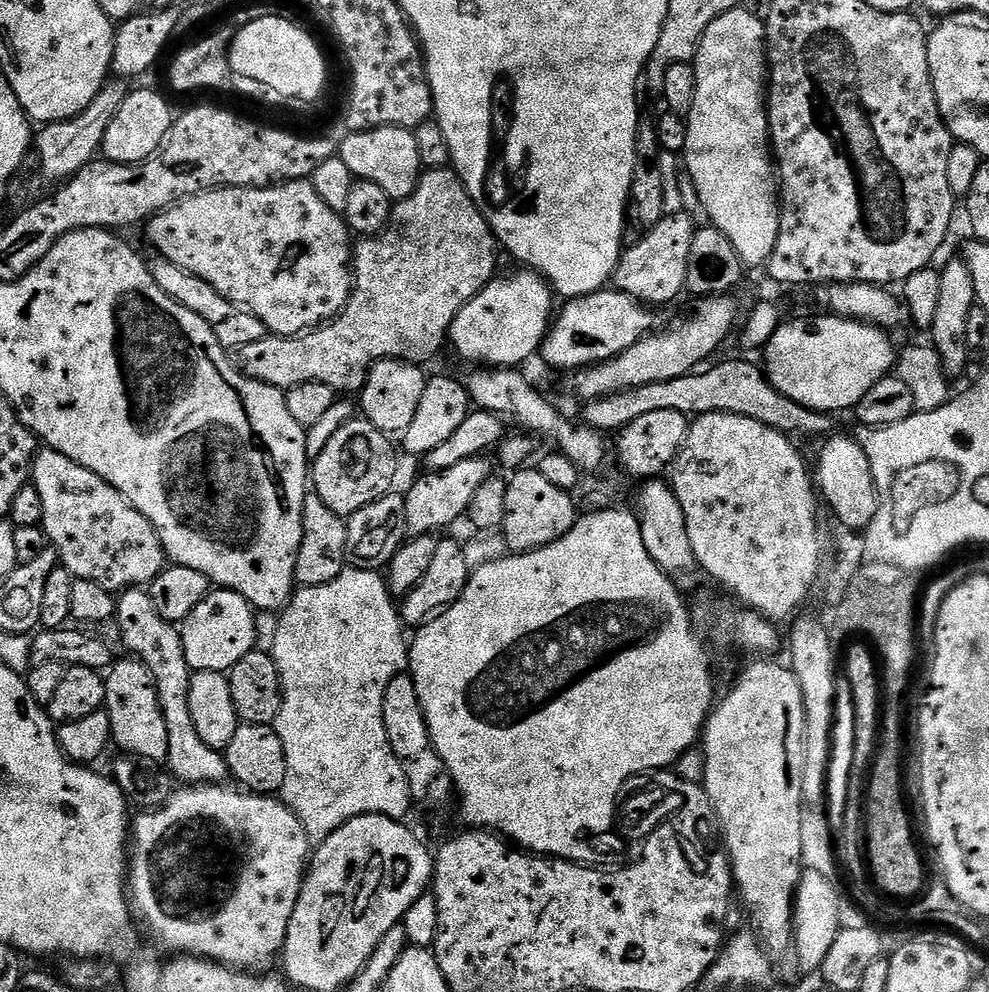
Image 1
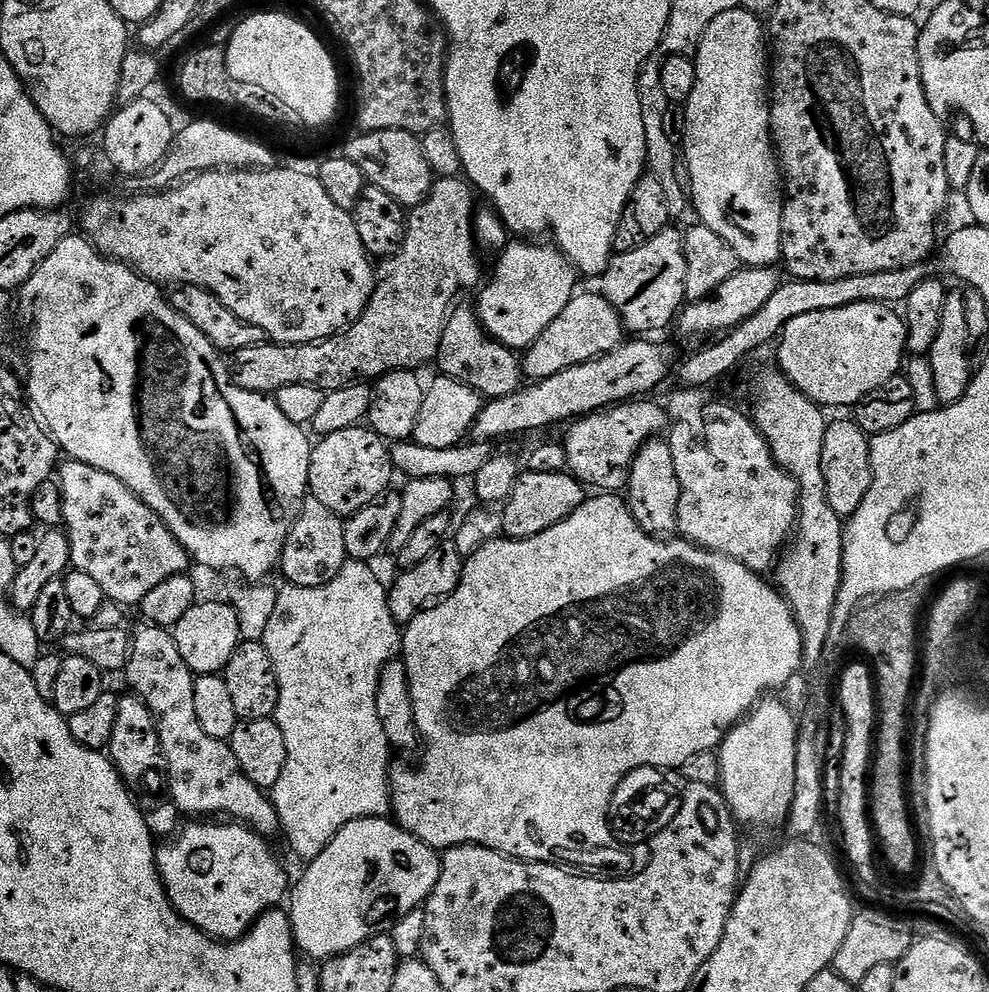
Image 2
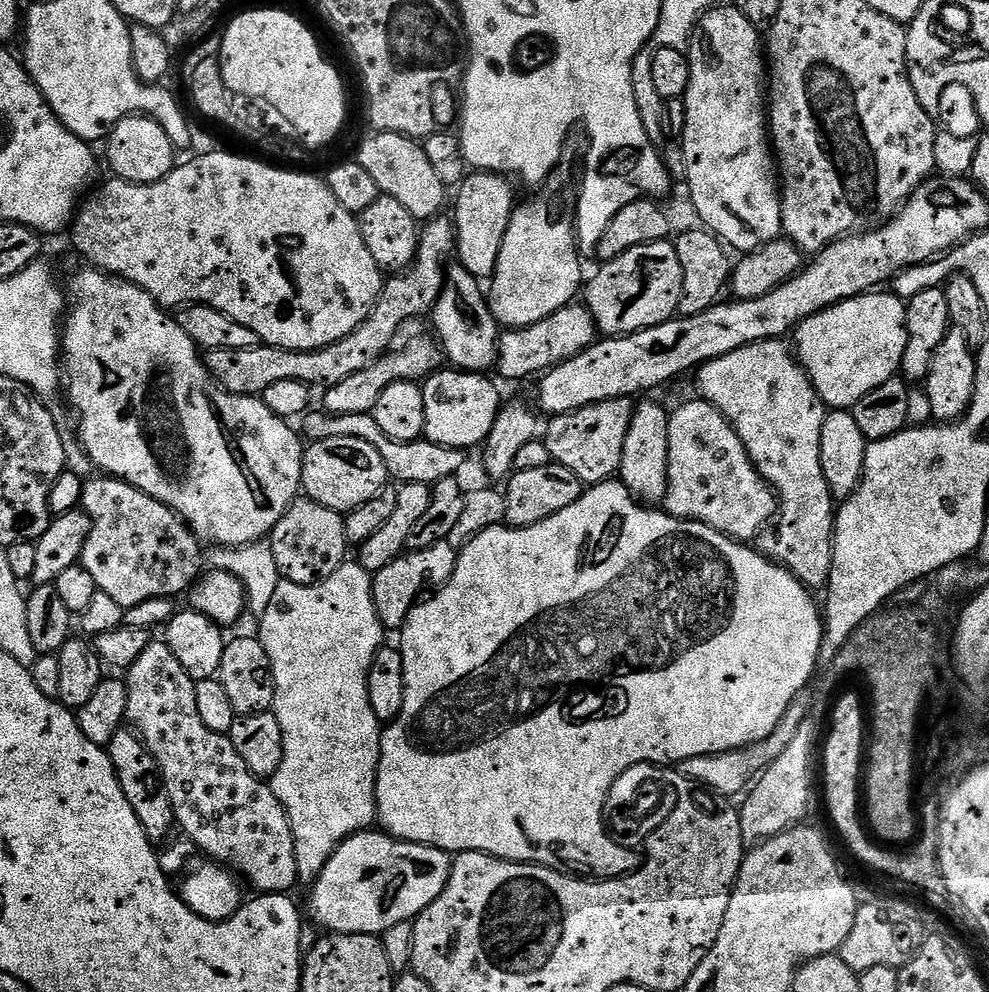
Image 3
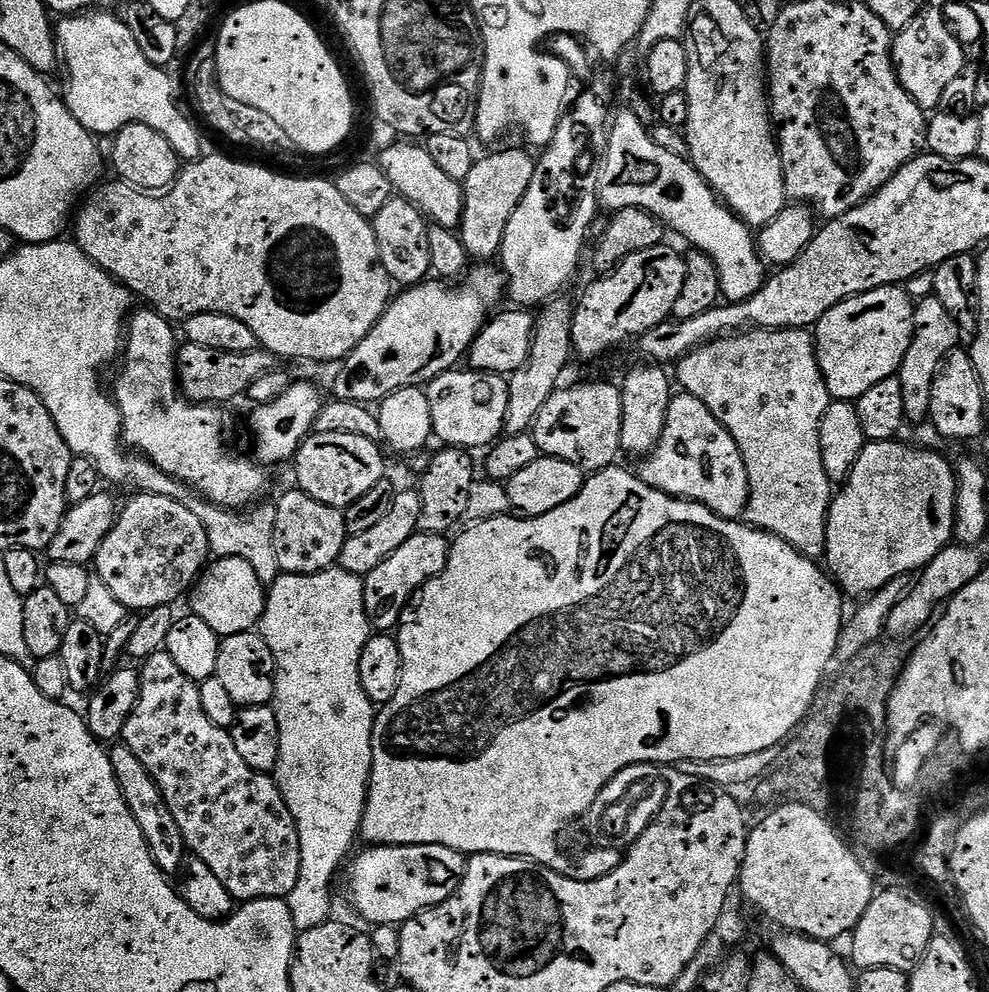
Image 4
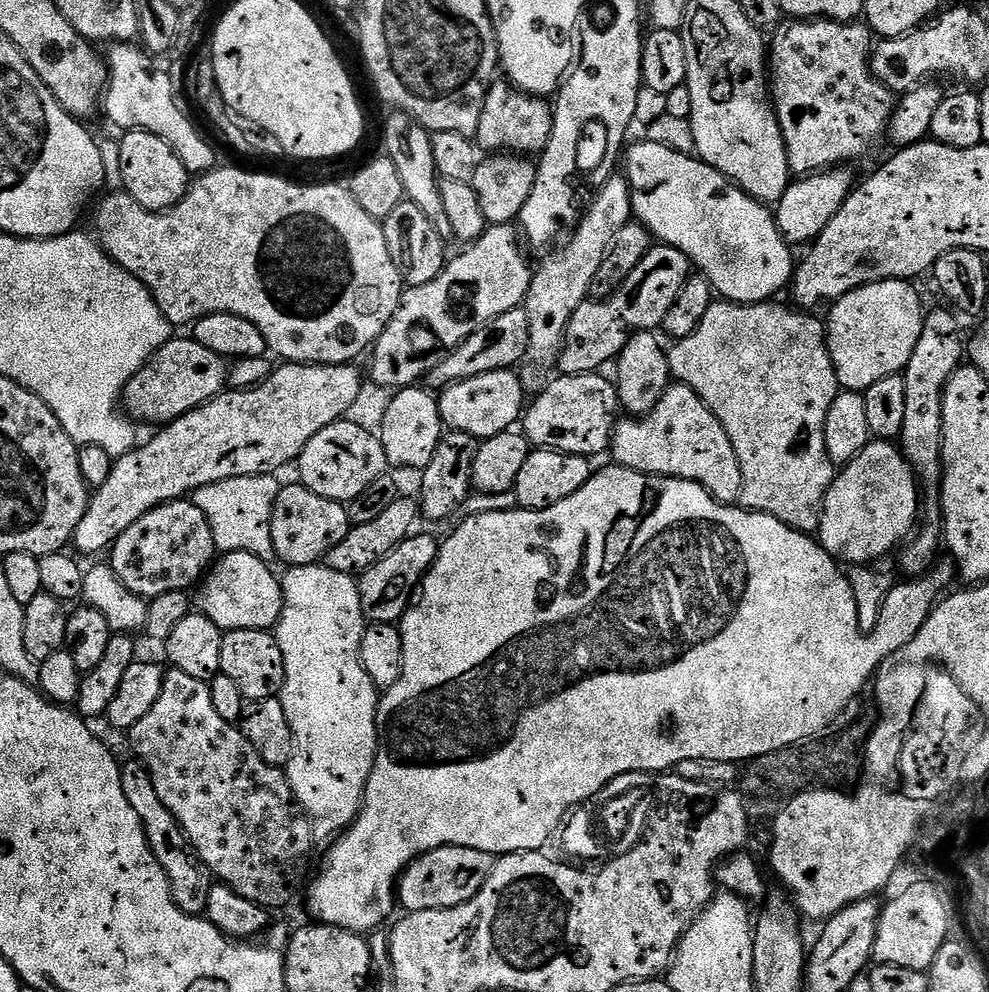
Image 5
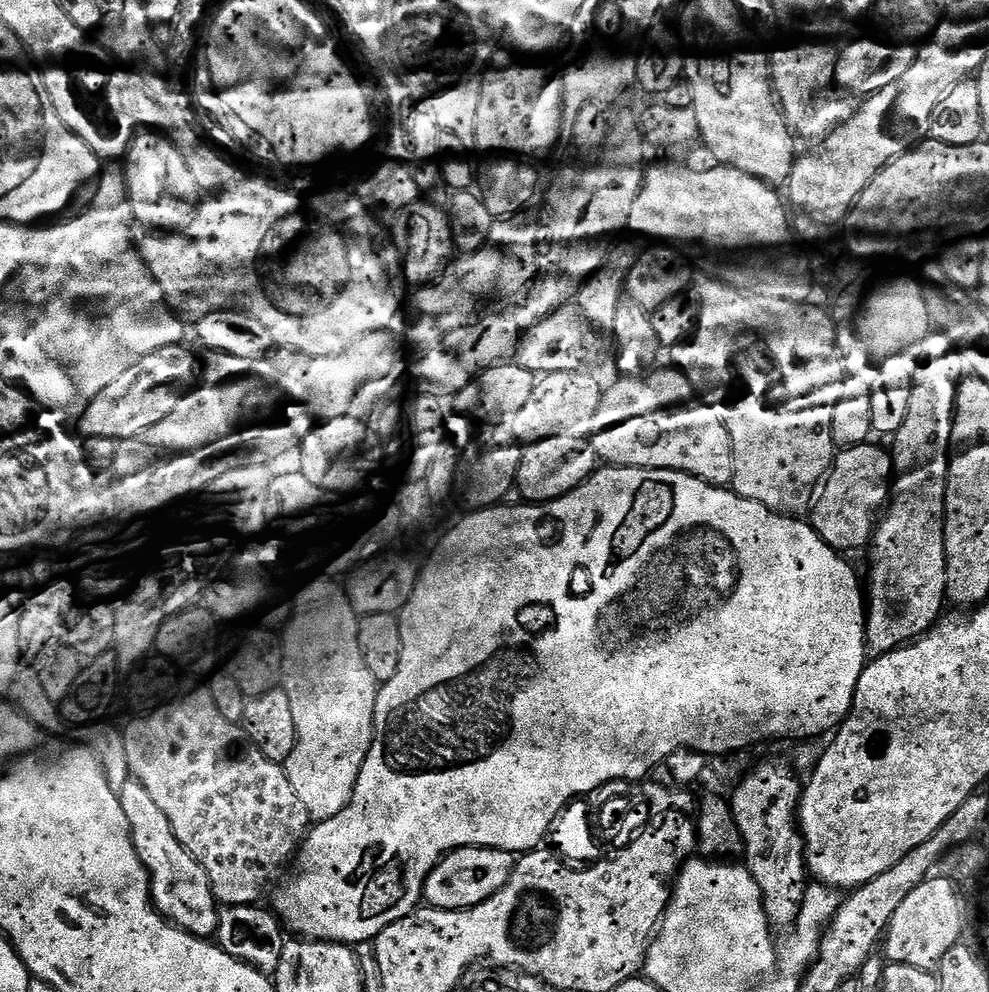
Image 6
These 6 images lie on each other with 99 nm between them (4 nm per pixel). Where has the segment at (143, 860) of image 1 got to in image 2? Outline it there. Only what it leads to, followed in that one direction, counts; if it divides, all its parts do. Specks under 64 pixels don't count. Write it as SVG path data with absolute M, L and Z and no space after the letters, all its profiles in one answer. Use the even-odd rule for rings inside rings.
M188 822L188 825L181 827L167 842L161 843L156 850L156 871L160 873L160 881L164 883L164 892L170 898L170 902L178 910L178 914L182 918L186 918L186 922L190 922L198 930L202 930L205 934L212 937L213 940L239 940L241 936L245 936L252 929L257 918L262 914L279 909L280 904L285 903L286 897L290 892L290 880L288 884L288 876L284 873L284 868L280 865L280 860L276 857L276 852L271 848L269 841L260 833L252 831L251 827L245 826L239 822Z

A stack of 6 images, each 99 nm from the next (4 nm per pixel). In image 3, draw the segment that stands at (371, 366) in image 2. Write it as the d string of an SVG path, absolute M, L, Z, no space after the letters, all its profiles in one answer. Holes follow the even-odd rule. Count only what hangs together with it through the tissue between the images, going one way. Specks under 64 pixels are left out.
M441 214L427 221L420 234L420 249L415 262L404 272L389 275L385 279L376 307L346 338L313 352L272 348L268 344L246 350L214 350L206 356L208 371L227 392L239 396L259 397L266 386L274 386L274 382L302 382L309 386L341 384L385 355L395 345L392 343L407 320L427 317L436 307L436 300L444 288L446 265L453 255L455 242L456 226L447 215Z

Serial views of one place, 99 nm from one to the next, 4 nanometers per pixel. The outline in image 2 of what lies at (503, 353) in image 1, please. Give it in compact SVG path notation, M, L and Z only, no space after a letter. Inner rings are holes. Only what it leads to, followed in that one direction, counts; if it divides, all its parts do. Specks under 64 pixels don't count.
M516 242L520 244L509 243L507 247L499 253L500 261L496 264L496 273L492 276L492 281L485 283L479 289L480 304L478 311L480 313L480 322L484 329L492 335L499 344L513 350L526 350L566 310L566 306L572 301L574 293L577 291L576 279L578 273L572 267L572 263L567 260L559 248L551 243L540 244L544 242Z

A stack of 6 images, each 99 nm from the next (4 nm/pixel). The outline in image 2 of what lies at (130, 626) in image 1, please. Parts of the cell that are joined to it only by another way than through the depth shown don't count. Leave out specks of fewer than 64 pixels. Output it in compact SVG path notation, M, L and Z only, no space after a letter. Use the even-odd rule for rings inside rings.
M140 622L136 632L131 633L132 649L126 669L131 695L137 696L150 710L154 720L154 726L158 730L158 738L164 755L164 768L168 772L168 792L171 803L176 805L180 814L188 818L227 818L232 822L239 822L250 826L252 831L260 833L265 838L281 831L280 819L275 806L266 795L265 789L254 786L246 774L242 774L242 766L238 766L238 758L234 758L234 750L231 743L215 740L202 730L198 722L198 714L194 711L194 682L196 676L186 666L182 659L182 653L174 642L171 631L161 628L157 624Z

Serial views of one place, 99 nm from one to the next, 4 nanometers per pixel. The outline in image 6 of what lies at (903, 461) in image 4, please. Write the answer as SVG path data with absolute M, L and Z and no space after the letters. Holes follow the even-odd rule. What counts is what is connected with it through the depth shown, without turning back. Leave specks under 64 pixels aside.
M875 442L837 451L810 512L812 527L841 554L848 554L851 548L860 548L863 544L865 547L871 541L874 521L889 503L893 476L891 455Z

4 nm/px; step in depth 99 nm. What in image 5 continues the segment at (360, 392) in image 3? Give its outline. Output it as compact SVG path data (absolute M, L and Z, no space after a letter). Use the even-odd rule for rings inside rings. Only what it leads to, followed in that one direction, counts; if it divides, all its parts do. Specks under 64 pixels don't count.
M511 223L493 224L485 228L483 234L465 248L468 249L461 256L456 256L453 260L451 257L445 263L438 278L417 288L408 288L400 297L398 310L394 310L386 330L382 330L382 334L370 349L372 380L378 387L392 388L391 390L413 387L417 382L423 381L428 373L434 370L434 366L438 366L441 357L436 354L432 356L432 348L454 349L463 340L470 338L470 334L477 328L523 305L530 290L534 268L533 265L528 265L521 237Z

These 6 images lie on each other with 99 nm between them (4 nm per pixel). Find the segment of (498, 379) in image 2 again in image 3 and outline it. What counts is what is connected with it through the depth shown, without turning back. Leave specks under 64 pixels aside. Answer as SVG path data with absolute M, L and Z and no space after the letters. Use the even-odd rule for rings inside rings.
M459 262L447 265L444 274L444 288L436 300L436 307L430 313L430 321L436 327L434 333L442 356L453 369L461 372L487 373L487 368L495 369L500 351L501 325L496 323L494 314L488 305L488 297L481 281Z

